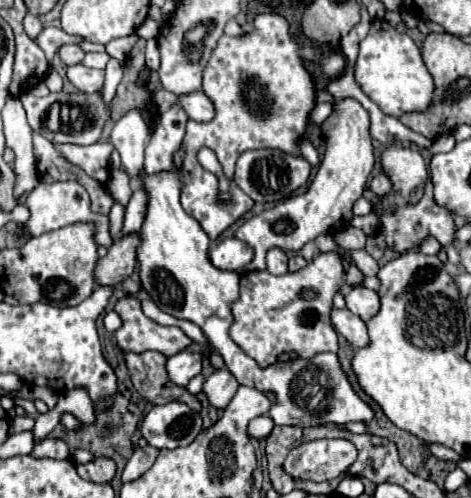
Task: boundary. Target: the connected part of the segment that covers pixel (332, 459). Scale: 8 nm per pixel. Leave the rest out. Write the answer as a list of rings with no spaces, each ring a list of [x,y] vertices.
[[[315,440],[315,442],[307,442],[293,448],[283,464],[283,470],[289,476],[323,482],[325,478],[337,478],[339,474],[343,474],[355,462],[355,458],[357,458],[357,450],[347,440]]]

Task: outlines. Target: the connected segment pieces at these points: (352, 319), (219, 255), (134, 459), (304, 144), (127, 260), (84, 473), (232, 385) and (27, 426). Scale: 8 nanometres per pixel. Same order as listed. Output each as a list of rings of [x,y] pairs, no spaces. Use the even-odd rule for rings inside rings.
[[[333,308],[331,310],[331,324],[339,334],[343,334],[347,338],[347,342],[353,348],[361,348],[363,344],[367,344],[367,326],[365,326],[365,322],[359,316],[355,316],[353,312],[349,312],[347,308],[343,308],[343,310]]]
[[[223,238],[209,250],[209,260],[219,270],[241,270],[251,262],[251,258],[251,248],[237,238]]]
[[[145,446],[145,448],[135,448],[133,456],[129,458],[123,474],[121,474],[121,482],[131,482],[131,480],[137,480],[139,476],[143,476],[155,462],[159,450],[157,448],[151,448],[151,446]]]
[[[301,140],[299,142],[299,148],[301,148],[301,154],[303,154],[303,158],[311,164],[311,166],[317,166],[319,164],[319,152],[315,150],[315,146],[309,142],[309,140]]]
[[[129,234],[117,240],[107,256],[99,258],[95,266],[95,284],[99,286],[119,286],[125,278],[129,278],[135,270],[135,248],[139,246],[139,236]]]
[[[95,458],[89,464],[77,464],[77,472],[89,482],[111,482],[115,476],[115,464],[107,458]]]
[[[221,368],[205,378],[201,392],[207,396],[213,408],[223,410],[235,396],[237,388],[239,388],[239,382],[235,380],[235,376],[227,368]]]
[[[27,414],[27,416],[15,416],[13,420],[11,420],[11,424],[9,424],[9,432],[11,434],[17,434],[17,432],[27,432],[27,430],[31,430],[33,428],[33,418]]]

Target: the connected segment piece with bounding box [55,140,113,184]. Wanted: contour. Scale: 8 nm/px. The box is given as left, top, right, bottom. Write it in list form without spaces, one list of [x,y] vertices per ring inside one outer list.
[[[101,140],[101,142],[91,144],[91,146],[59,144],[59,146],[55,146],[55,150],[65,160],[75,164],[77,168],[87,172],[91,178],[99,180],[101,184],[105,184],[109,180],[109,156],[113,152],[113,144],[111,142],[103,142]]]

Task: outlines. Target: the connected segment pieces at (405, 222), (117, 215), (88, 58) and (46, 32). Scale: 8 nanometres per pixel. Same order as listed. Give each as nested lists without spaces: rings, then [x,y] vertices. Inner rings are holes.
[[[389,144],[379,154],[379,162],[383,174],[393,184],[387,194],[379,196],[379,200],[373,202],[373,212],[379,214],[379,232],[385,236],[387,248],[397,254],[403,254],[413,248],[419,248],[427,236],[433,236],[443,246],[453,244],[453,216],[449,212],[443,212],[443,208],[433,202],[433,184],[421,152],[417,148]]]
[[[115,200],[113,202],[113,208],[109,212],[109,220],[111,220],[111,236],[117,238],[119,236],[119,228],[123,226],[123,214],[125,214],[125,208]]]
[[[101,52],[101,54],[85,54],[85,60],[83,60],[85,66],[97,68],[97,70],[103,70],[107,62],[109,62],[109,54],[105,54],[105,52]]]
[[[47,26],[47,28],[43,28],[41,30],[41,34],[35,38],[35,42],[39,44],[39,48],[45,52],[45,56],[49,58],[49,62],[51,62],[51,58],[53,58],[53,54],[63,46],[63,44],[71,44],[71,42],[81,42],[83,38],[79,38],[79,36],[71,36],[71,34],[67,34],[67,32],[63,32],[61,28],[55,28],[55,26]]]

